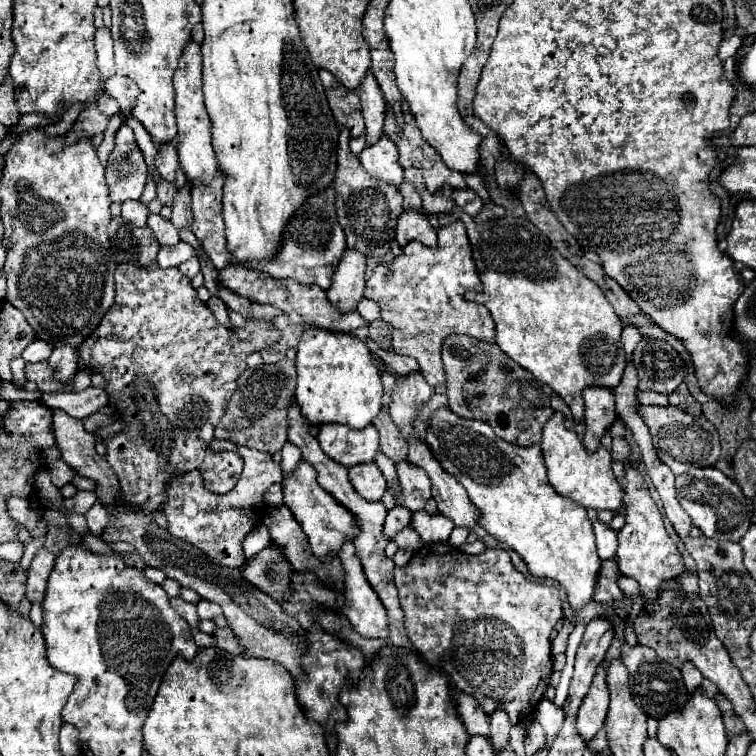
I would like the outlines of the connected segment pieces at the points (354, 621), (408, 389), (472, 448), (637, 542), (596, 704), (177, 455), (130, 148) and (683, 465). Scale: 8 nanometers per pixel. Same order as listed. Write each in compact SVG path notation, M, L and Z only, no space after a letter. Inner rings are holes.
M350 538L344 540L342 544L342 550L338 550L338 558L344 566L344 608L342 608L342 614L350 620L352 628L364 636L364 638L382 638L386 640L388 638L388 620L386 620L386 610L382 608L382 602L378 600L376 592L370 588L364 572L362 572L362 564L354 552L354 544Z
M410 372L410 376L398 376L392 400L390 400L390 416L402 428L406 436L414 434L412 418L420 404L424 404L434 394L434 388L424 380L420 372Z
M446 406L438 408L430 416L424 442L430 446L430 452L442 464L442 468L450 472L450 476L454 476L466 488L472 504L480 512L478 524L496 540L506 542L512 550L516 550L524 558L532 576L558 580L566 588L570 606L574 610L580 610L588 600L592 600L600 570L592 522L588 520L586 510L580 504L574 504L574 500L566 500L564 496L558 496L558 492L554 492L546 478L546 464L542 460L542 452L538 446L524 448L518 444L510 444L496 436L490 424L456 416Z
M628 462L624 476L620 478L620 486L624 488L624 508L626 508L626 524L618 532L618 552L616 562L624 576L634 578L640 584L642 594L652 602L658 598L658 586L662 580L674 580L684 572L682 556L668 536L662 514L658 512L656 502L652 500L644 476Z
M600 666L594 676L594 682L590 686L590 692L582 700L582 706L576 716L576 730L584 742L590 742L596 736L596 732L604 726L606 712L608 712L606 668Z
M152 262L148 266L134 266L134 264L118 264L116 268L116 300L114 304L110 306L110 310L104 314L102 322L98 324L98 328L84 340L84 344L80 346L80 362L94 370L94 372L100 372L106 380L106 394L108 394L108 404L110 406L116 406L118 410L118 418L124 422L124 428L120 434L116 436L110 436L106 438L106 458L114 470L114 474L120 478L120 484L122 484L122 496L136 508L140 510L144 516L152 516L154 512L162 512L162 500L166 498L166 476L170 476L170 472L188 472L188 470L210 470L210 486L218 486L222 488L222 484L226 482L226 492L230 492L240 474L242 474L242 458L236 454L236 452L210 452L210 442L214 440L214 428L218 424L218 420L222 418L222 412L226 410L226 404L230 402L230 396L234 394L236 390L236 380L238 376L246 370L246 358L252 354L252 352L260 352L272 344L276 344L280 340L280 330L270 322L270 320L258 320L258 318L252 318L252 320L246 320L244 326L240 328L234 328L234 326L224 326L220 324L214 314L210 312L210 308L198 298L196 290L192 288L192 282L190 278L182 276L182 272L178 268L160 268L158 262Z
M122 124L116 136L116 146L108 158L106 180L110 186L112 202L138 200L146 184L146 162L136 146L134 132L128 124Z
M638 406L638 412L642 412L642 418L650 428L650 436L658 458L666 466L670 466L670 470L676 476L684 474L690 466L706 468L706 466L714 466L714 462L718 460L720 456L718 432L714 424L710 424L710 420L706 420L704 416L694 418L676 406Z

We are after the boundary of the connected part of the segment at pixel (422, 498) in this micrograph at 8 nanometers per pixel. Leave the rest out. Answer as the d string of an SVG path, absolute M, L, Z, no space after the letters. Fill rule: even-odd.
M406 460L396 464L398 470L398 480L400 480L400 496L396 498L398 506L408 508L410 512L418 512L426 506L426 502L432 498L430 492L430 478L426 476L426 472L422 472L422 468L410 466L406 464Z

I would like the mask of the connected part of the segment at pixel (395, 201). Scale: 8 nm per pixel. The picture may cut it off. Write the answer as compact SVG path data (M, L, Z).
M346 128L340 130L338 136L338 168L334 178L336 190L336 214L338 222L346 234L348 248L354 248L366 256L386 256L392 248L392 240L396 236L396 220L402 214L402 194L394 184L382 184L382 180L374 180L360 164L358 156L350 152L350 132Z

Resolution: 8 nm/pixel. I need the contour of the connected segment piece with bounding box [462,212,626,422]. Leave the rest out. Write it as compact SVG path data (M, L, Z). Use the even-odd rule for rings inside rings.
M464 212L462 222L468 230L474 264L484 286L482 292L466 294L466 300L474 300L488 308L496 324L494 342L500 346L500 350L522 368L532 372L536 380L560 394L570 406L572 418L580 422L584 418L582 390L588 386L616 388L624 374L626 358L620 344L620 332L624 324L608 304L602 290L578 268L574 268L530 220L504 216L478 224Z

